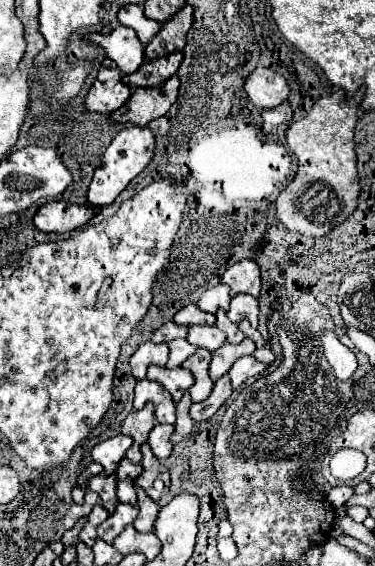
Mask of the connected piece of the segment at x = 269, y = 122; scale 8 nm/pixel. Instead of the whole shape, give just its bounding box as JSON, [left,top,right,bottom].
[261,101,291,133]

